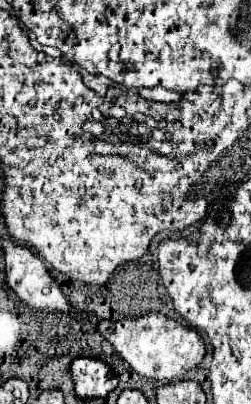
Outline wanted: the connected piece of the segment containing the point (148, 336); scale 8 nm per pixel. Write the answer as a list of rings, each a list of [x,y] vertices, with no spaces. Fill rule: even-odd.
[[[149,313],[143,317],[131,317],[131,319],[111,319],[107,323],[105,337],[113,343],[117,353],[123,361],[131,365],[131,369],[141,377],[151,377],[159,381],[175,381],[181,379],[187,371],[197,367],[207,351],[205,341],[201,343],[201,337],[197,331],[187,329],[183,325],[177,325],[169,317],[161,313]]]

